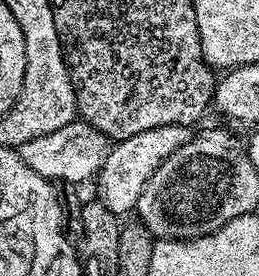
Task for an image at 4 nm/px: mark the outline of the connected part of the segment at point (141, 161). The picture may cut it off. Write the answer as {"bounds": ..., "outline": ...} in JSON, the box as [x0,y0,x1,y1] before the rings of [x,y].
{"bounds":[97,126,192,216],"outline":[[[162,126],[115,142],[97,175],[98,201],[103,202],[105,208],[109,208],[116,216],[127,216],[123,214],[132,213],[137,200],[141,200],[141,192],[145,192],[145,184],[149,184],[149,176],[153,176],[153,172],[157,172],[157,168],[161,168],[165,159],[174,150],[184,146],[192,136],[192,131],[188,127]]]}

